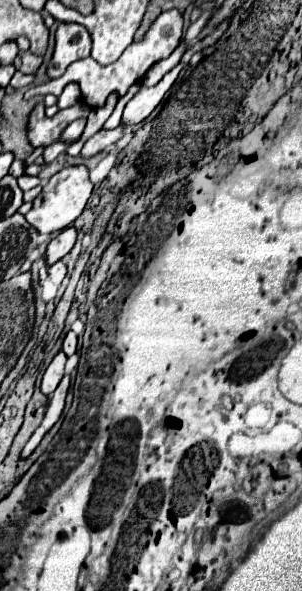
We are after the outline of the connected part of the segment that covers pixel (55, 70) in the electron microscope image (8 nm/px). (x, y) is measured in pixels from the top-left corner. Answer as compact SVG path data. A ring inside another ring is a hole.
M61 23L55 33L55 53L49 63L49 77L61 77L61 73L77 59L91 55L91 35L87 27L79 23Z

